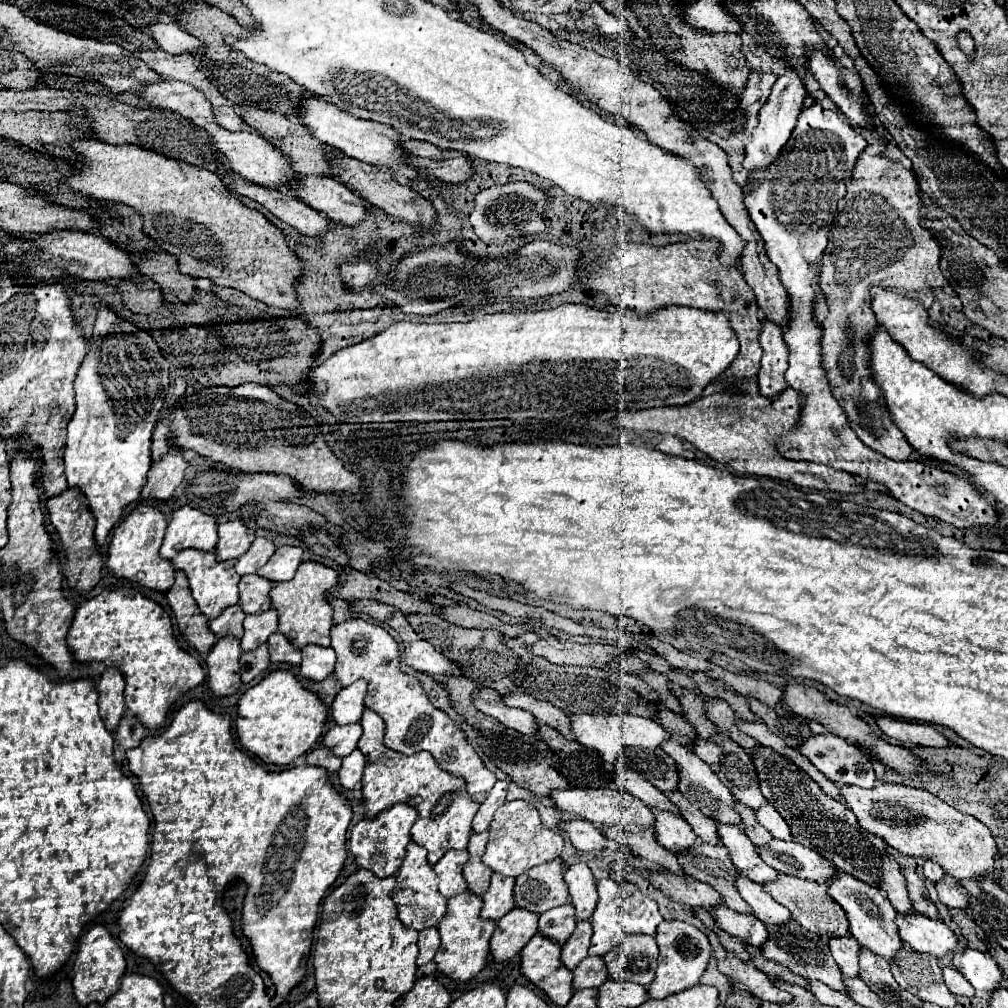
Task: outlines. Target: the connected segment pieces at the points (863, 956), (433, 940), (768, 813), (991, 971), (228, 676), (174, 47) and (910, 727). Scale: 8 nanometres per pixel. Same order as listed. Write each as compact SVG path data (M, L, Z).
M860 948L860 962L858 964L860 964L858 976L866 982L866 986L870 990L874 990L882 1000L888 1000L888 1002L900 1000L902 988L892 978L890 966L882 956L870 952L868 948Z
M428 928L428 930L420 932L418 934L418 948L420 948L420 954L416 958L416 964L424 966L424 964L428 964L434 958L434 954L440 948L440 934L438 934L438 930L436 928Z
M762 804L762 808L756 808L756 810L754 810L754 818L756 818L758 824L762 824L774 838L792 840L790 828L786 826L786 822L782 820L782 816L780 816L770 804Z
M966 948L964 952L958 952L952 956L952 964L956 970L964 974L964 978L976 988L976 992L992 992L1002 982L1002 972L998 970L998 964L994 958L986 952Z
M220 638L206 656L208 666L208 688L216 696L232 696L240 688L240 640Z
M150 24L150 36L152 40L168 54L184 54L184 52L196 52L202 44L188 32L184 32L178 24Z
M874 716L878 728L882 730L882 734L890 736L890 738L898 738L902 742L910 742L910 744L918 744L918 746L932 746L932 748L944 748L946 746L946 738L928 724L910 724L904 720L896 720L892 716Z

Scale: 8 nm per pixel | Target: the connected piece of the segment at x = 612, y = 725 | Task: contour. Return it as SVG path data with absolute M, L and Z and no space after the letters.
M570 714L570 724L574 740L596 750L602 760L610 764L624 764L650 780L650 784L658 790L676 790L678 772L674 760L660 748L660 742L666 740L668 734L652 718L638 718L632 714Z

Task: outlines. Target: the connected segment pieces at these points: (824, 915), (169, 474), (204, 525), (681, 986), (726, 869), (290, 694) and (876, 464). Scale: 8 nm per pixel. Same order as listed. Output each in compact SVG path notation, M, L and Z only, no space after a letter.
M780 874L778 880L764 884L764 890L782 906L786 906L792 914L792 920L796 920L802 928L818 934L820 938L828 940L834 936L848 936L848 920L844 910L826 894L826 884L818 884L812 880L802 880L796 876Z
M166 454L160 458L160 462L152 464L148 472L148 482L142 490L142 500L154 498L154 500L168 500L172 498L172 492L180 486L184 480L184 470L188 464L182 460L180 454Z
M182 506L172 514L172 522L166 528L166 536L160 548L164 560L172 560L178 550L194 548L202 552L212 552L216 548L216 518Z
M678 920L660 922L654 938L660 948L660 958L658 958L656 978L648 988L648 996L662 1000L666 996L672 996L676 992L682 992L686 988L696 986L708 966L708 958L712 956L712 948L708 944L708 938L698 928L694 928L686 922L678 922Z
M698 842L696 846L688 848L686 852L678 852L676 856L678 856L680 868L688 876L710 884L724 898L724 904L728 908L742 914L750 914L750 906L742 900L742 896L734 888L738 870L728 858L728 850L724 846Z
M276 670L240 696L236 734L240 744L262 762L288 766L318 742L326 716L328 710L316 694L302 688L296 676L288 670Z
M814 102L814 106L804 108L798 116L794 144L788 144L768 170L760 170L762 180L754 184L752 192L744 188L744 202L750 218L756 224L766 244L766 254L770 262L776 264L780 282L790 296L788 330L784 332L784 342L790 350L786 382L804 396L804 410L800 412L798 424L788 434L778 436L774 446L788 460L826 464L830 468L860 476L866 482L882 484L892 498L900 500L908 508L954 524L956 528L994 528L998 524L998 512L970 480L942 468L930 468L924 462L896 462L870 450L854 434L844 408L840 408L838 400L830 392L830 384L822 368L822 328L814 320L814 280L818 274L818 262L828 244L828 230L836 216L836 204L846 194L846 182L850 180L852 168L866 144L864 136L854 132L844 120L838 118L836 112L824 110Z

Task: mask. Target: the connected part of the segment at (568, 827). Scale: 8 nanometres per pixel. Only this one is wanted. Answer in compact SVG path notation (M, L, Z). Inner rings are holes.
M568 820L568 822L560 822L558 826L560 826L560 830L564 830L570 836L572 846L578 850L584 850L584 852L602 850L604 842L608 840L600 832L600 828L596 828L592 822L586 822L586 820Z

